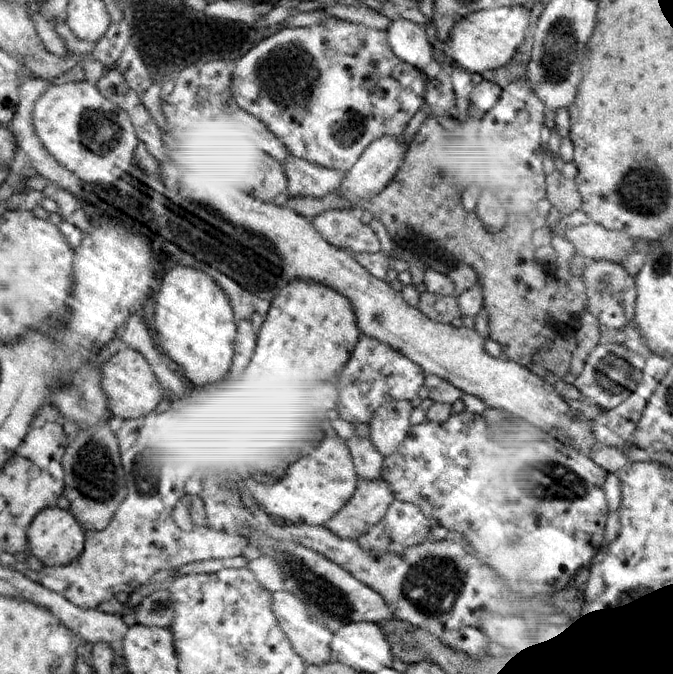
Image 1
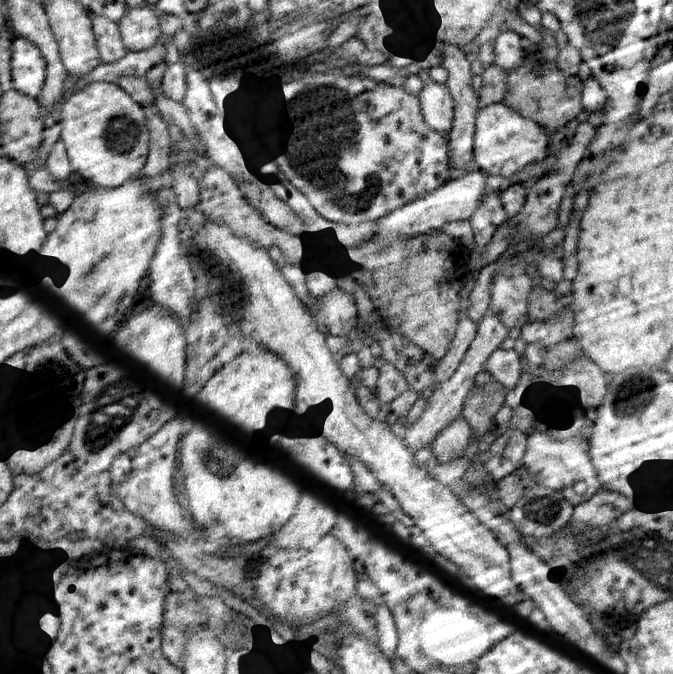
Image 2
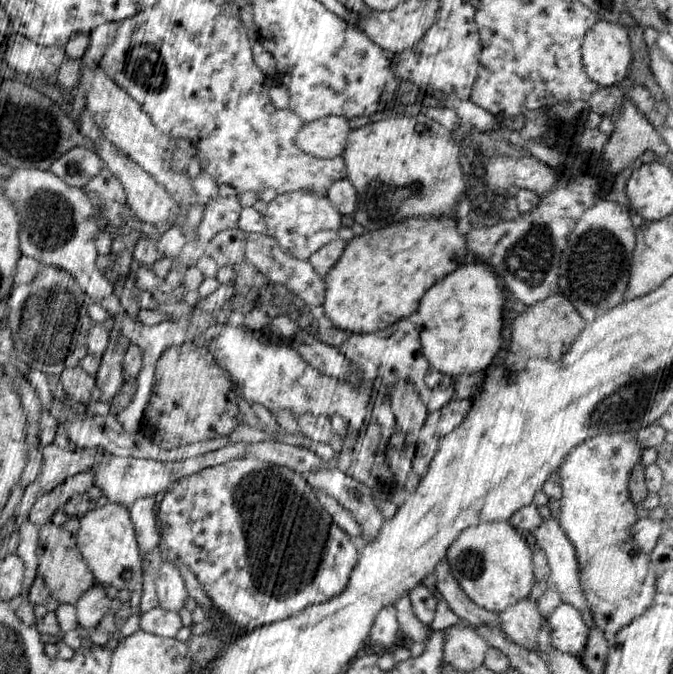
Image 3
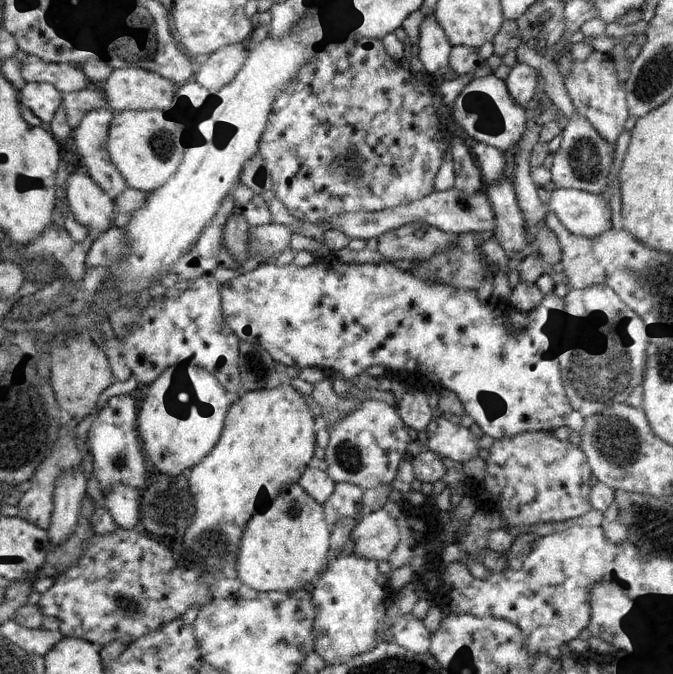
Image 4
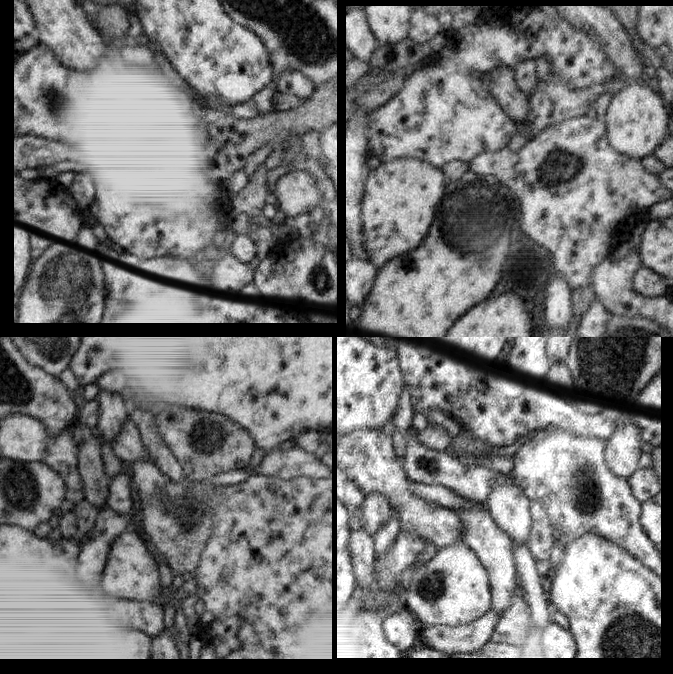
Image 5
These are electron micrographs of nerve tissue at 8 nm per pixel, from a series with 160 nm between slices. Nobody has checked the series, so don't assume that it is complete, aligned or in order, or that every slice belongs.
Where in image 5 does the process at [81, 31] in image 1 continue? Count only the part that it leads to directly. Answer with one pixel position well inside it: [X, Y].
[469, 639]

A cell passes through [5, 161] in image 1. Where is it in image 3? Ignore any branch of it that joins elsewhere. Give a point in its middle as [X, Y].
[564, 574]

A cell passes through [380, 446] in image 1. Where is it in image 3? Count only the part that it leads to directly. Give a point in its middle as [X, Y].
[303, 223]

